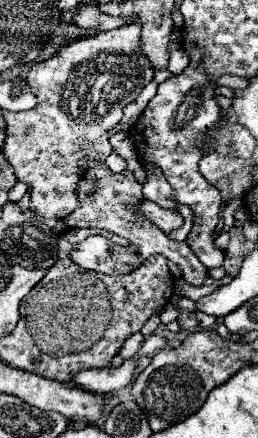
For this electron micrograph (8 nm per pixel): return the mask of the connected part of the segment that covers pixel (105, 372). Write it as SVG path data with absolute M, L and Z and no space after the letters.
M134 357L124 359L120 367L102 367L102 369L90 369L90 371L80 371L74 375L74 383L78 387L84 387L94 393L112 393L118 389L124 389L132 383L134 371L138 367L138 361Z

